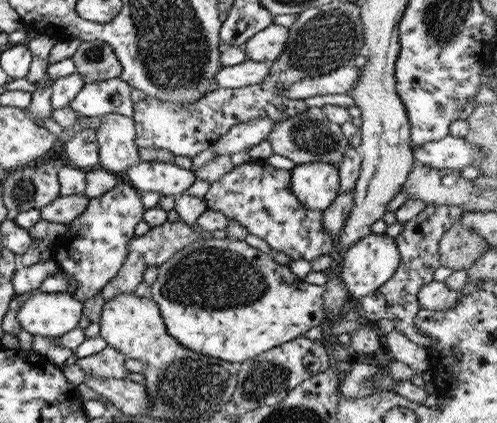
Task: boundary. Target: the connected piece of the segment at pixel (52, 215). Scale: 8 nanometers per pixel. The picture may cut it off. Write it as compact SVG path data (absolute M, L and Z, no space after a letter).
M82 194L59 195L38 209L40 220L68 223L86 209L88 198Z

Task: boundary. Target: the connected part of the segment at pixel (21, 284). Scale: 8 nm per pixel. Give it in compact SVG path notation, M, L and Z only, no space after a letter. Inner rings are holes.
M55 261L37 262L30 266L19 266L15 269L11 284L15 295L37 290L41 281L50 274L59 273L58 264Z

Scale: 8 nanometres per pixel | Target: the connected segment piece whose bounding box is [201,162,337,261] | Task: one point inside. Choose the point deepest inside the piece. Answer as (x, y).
(257, 196)

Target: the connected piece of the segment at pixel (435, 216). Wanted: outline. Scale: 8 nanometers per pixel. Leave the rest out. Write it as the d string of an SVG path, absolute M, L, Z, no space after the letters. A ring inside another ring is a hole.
M426 204L417 216L400 222L401 232L394 238L399 253L397 268L391 278L378 286L373 293L359 299L358 314L360 319L373 322L387 318L394 324L395 330L402 332L411 342L427 350L432 338L422 333L415 324L414 318L420 309L416 294L422 284L433 281L433 271L440 266L438 242L441 235L464 213L464 208L453 205Z

